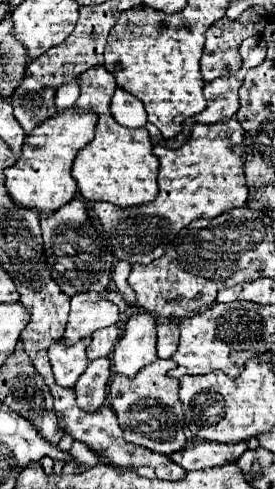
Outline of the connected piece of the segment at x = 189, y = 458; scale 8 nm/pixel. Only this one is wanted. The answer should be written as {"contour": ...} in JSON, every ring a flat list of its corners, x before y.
{"contour":[[197,441,193,445,183,447,181,451,175,451,173,455,169,455,169,459,173,463,181,465,185,471,197,471,197,469,225,465,227,461,235,461,245,453,245,449,247,449,245,441,241,441,237,445]]}

